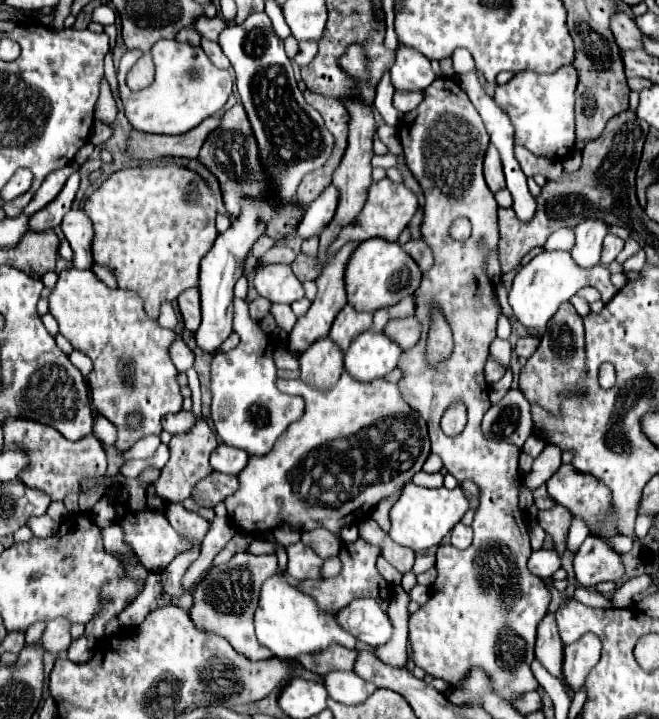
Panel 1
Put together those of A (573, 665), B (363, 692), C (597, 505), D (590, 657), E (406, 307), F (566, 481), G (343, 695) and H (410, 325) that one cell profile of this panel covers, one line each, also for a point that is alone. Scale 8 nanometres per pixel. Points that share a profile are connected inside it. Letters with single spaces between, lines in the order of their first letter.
A D
B G
C F
E
H

